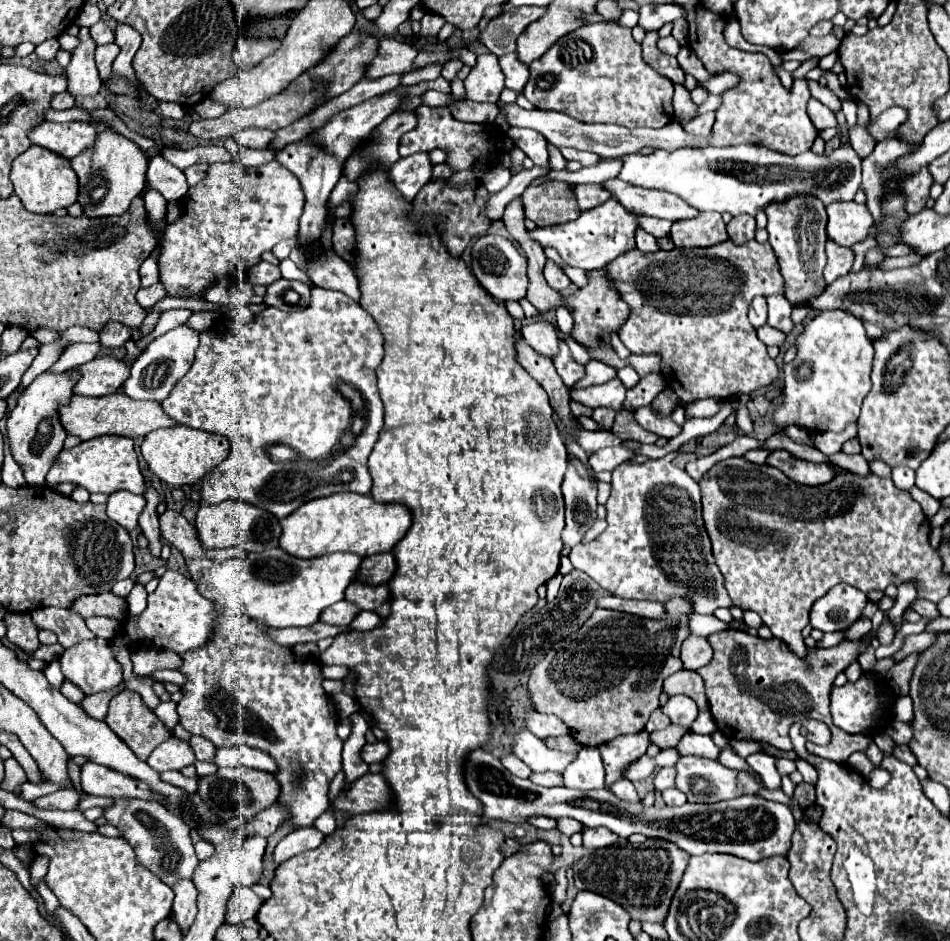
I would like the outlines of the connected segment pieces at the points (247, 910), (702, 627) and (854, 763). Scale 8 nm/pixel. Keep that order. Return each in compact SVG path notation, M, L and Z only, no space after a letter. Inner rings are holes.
M238 887L230 901L228 901L228 913L226 913L226 921L228 923L242 923L246 919L252 919L258 909L260 909L260 899L252 893L252 889L248 887Z
M690 613L686 625L688 625L688 633L696 635L696 637L708 637L708 635L728 627L714 615L698 615L698 613Z
M856 751L856 753L850 755L848 765L850 765L854 771L858 771L860 775L864 775L864 777L868 777L868 773L874 769L872 763L866 759L866 753L860 753L860 751Z

